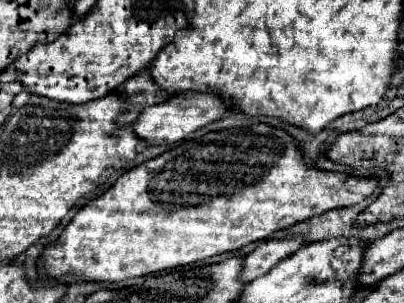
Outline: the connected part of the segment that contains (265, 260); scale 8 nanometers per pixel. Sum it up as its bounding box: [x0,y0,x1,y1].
[239,237,303,283]

